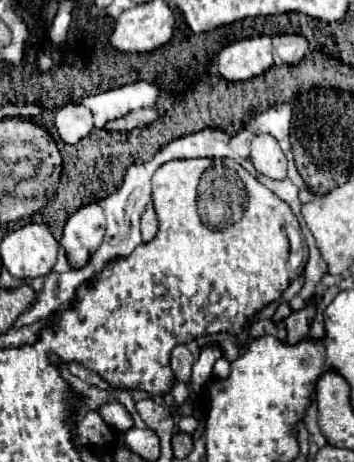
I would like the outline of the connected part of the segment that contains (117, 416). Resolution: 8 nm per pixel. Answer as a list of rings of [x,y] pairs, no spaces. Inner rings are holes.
[[[121,405],[121,408],[102,408],[100,410],[100,414],[102,414],[102,418],[104,418],[104,422],[108,426],[112,426],[112,428],[116,428],[120,432],[126,432],[126,430],[132,428],[132,418],[130,418],[126,408],[124,412],[124,406]]]

